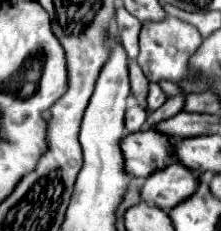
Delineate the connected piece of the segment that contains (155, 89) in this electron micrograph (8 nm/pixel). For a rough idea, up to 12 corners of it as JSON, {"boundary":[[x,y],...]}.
{"boundary":[[157,86],[149,88],[149,112],[167,100],[167,94]]}

